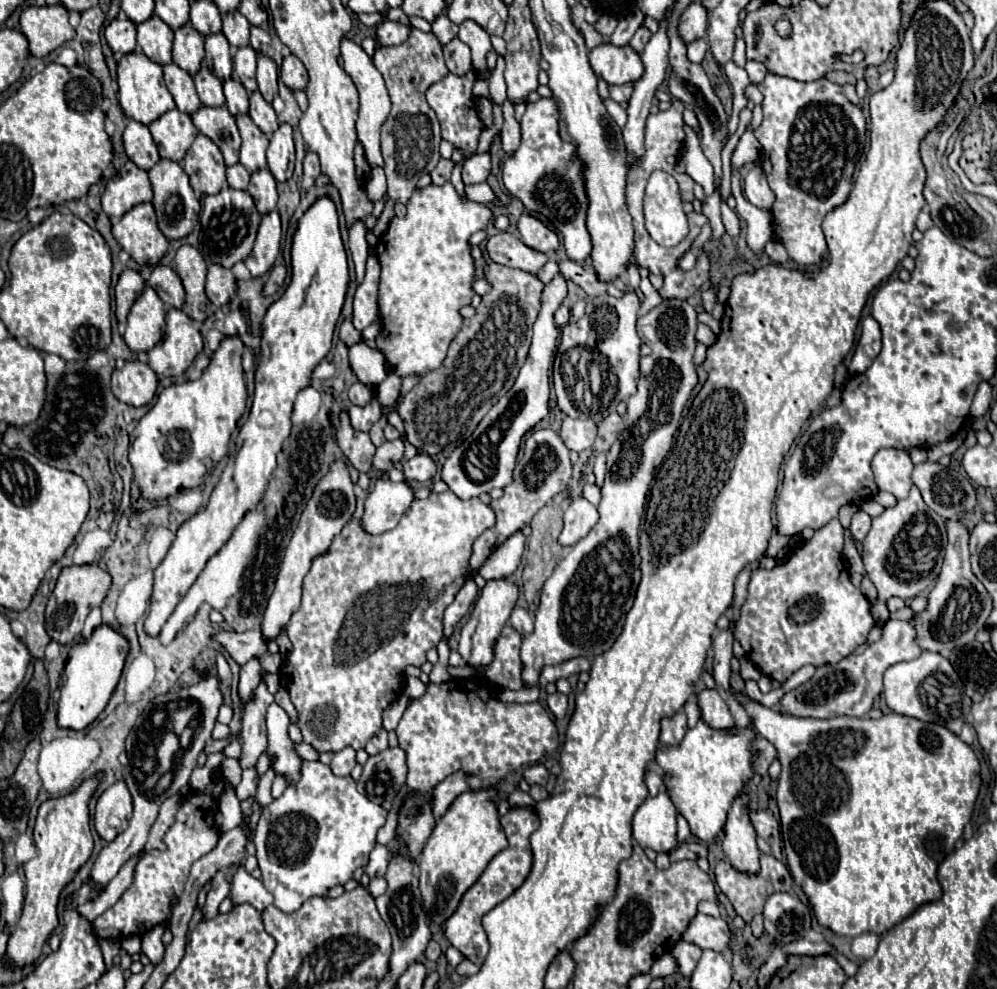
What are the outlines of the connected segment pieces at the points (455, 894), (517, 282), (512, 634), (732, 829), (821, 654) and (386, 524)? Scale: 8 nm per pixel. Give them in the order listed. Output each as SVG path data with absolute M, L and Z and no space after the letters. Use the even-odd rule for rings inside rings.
M470 790L468 794L460 794L452 804L452 810L444 814L434 826L420 858L420 892L422 906L428 914L428 924L432 934L444 932L446 920L456 912L464 892L480 878L486 870L488 862L508 846L504 830L498 820L498 810L494 804L494 790Z
M490 264L486 278L492 284L492 292L482 296L476 316L464 320L442 366L424 374L406 394L398 410L406 426L408 442L432 458L460 446L474 432L496 404L498 394L506 394L512 388L528 356L532 324L540 314L544 284L534 274L501 264Z
M508 624L494 646L494 660L490 666L480 668L480 674L488 678L490 686L520 690L520 670L524 664L520 662L520 644L522 636Z
M740 794L730 812L728 812L728 822L726 822L726 838L722 842L724 854L730 860L730 864L738 872L748 872L748 874L758 874L760 872L760 852L756 846L756 832L752 822L748 822L748 798Z
M838 518L830 520L822 530L814 532L810 540L802 542L788 556L788 560L776 564L772 570L758 568L750 578L748 596L740 608L740 618L736 622L734 636L744 648L748 660L772 680L784 682L788 676L792 676L798 668L806 664L818 668L824 664L840 662L842 658L852 654L860 644L866 642L870 628L876 624L876 620L870 614L870 602L860 592L860 588L852 586L850 582L848 568L842 556L842 530L844 528L840 526Z
M378 480L374 492L366 498L366 512L362 516L364 530L370 534L382 534L396 528L398 520L408 512L414 502L414 488L402 480Z

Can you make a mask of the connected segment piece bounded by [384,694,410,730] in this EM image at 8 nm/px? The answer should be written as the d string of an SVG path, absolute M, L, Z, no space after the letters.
M402 694L396 702L392 702L392 706L388 706L388 710L384 710L384 728L386 730L394 730L398 726L408 704L410 704L410 698L406 694Z

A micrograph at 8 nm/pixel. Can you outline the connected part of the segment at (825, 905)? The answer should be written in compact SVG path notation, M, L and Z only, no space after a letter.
M736 692L734 698L746 708L746 714L752 720L752 726L756 728L756 732L774 744L778 758L782 762L782 774L780 774L780 782L778 782L776 802L778 802L778 810L780 810L780 826L782 826L782 840L784 840L784 850L786 850L786 858L788 858L788 868L790 868L794 882L808 896L808 902L810 902L820 926L832 930L834 934L848 936L848 938L856 938L866 932L884 934L886 930L890 930L896 924L900 924L902 920L906 920L922 904L936 902L942 896L942 888L936 878L938 864L948 854L952 854L952 850L962 840L964 826L970 820L972 806L974 806L978 790L980 790L980 764L968 744L964 744L956 734L952 734L944 726L920 722L916 718L900 716L894 712L888 716L882 716L880 720L862 720L862 718L852 718L852 716L834 716L834 718L818 720L818 718L798 718L792 714L780 714L780 712L766 708L760 702L748 698L744 692Z

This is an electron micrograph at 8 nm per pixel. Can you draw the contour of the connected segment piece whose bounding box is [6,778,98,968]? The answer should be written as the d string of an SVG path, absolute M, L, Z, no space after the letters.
M88 778L80 788L68 796L46 800L36 818L34 826L34 846L36 856L24 864L26 872L26 898L24 910L8 938L6 954L14 968L32 964L42 954L42 946L48 942L52 930L58 926L58 898L62 888L72 880L78 868L90 858L94 842L90 834L90 812L88 800L98 786L98 778Z

